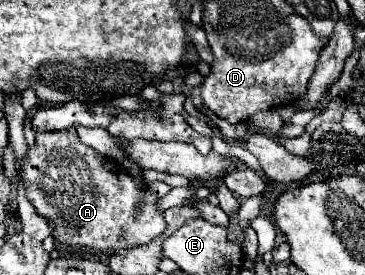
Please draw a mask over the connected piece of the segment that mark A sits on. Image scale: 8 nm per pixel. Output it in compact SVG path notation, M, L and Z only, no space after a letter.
M76 128L36 134L36 144L28 150L22 164L22 180L26 184L30 202L36 206L36 212L50 222L52 236L64 246L116 254L148 244L166 230L164 212L158 208L156 198L128 172L124 172L118 162L98 154L90 146L84 146L76 134Z

